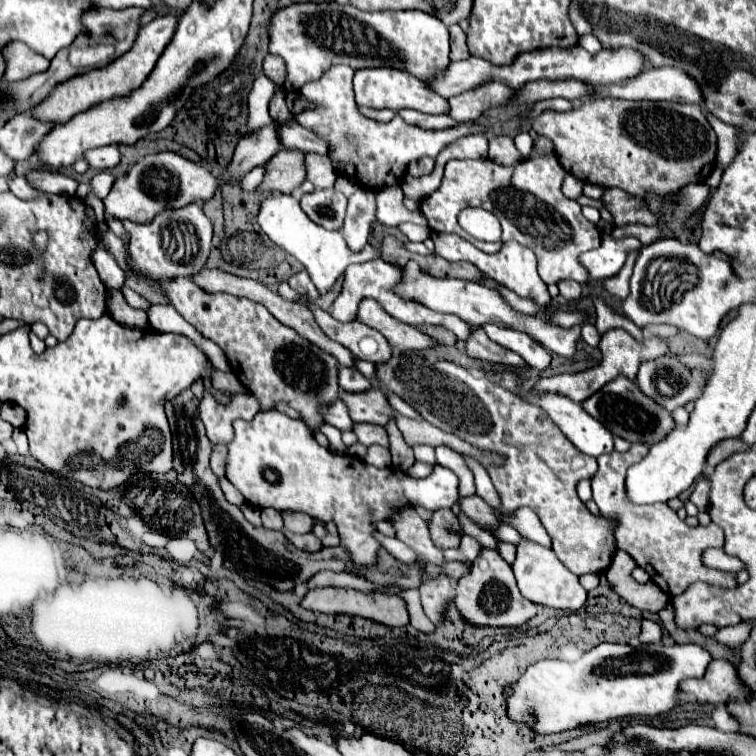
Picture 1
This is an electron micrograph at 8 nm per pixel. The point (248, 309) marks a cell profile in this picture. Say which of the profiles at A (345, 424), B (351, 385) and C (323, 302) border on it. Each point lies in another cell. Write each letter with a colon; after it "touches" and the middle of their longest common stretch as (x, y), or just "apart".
A: touches (330, 403)
B: touches (337, 377)
C: apart

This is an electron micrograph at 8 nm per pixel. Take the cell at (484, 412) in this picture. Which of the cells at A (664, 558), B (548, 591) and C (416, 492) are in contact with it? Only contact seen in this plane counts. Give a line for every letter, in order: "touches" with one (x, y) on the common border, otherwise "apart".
A: touches (614, 536)
B: touches (563, 563)
C: apart

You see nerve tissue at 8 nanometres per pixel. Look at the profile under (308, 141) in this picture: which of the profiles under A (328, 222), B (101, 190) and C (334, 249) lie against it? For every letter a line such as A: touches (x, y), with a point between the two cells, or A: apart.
A: apart
B: apart
C: apart

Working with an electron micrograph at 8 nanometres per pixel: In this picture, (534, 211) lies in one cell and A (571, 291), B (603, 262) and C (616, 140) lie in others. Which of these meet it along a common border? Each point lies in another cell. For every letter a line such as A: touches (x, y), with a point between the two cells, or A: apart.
A: touches (569, 279)
B: touches (584, 265)
C: touches (560, 164)

